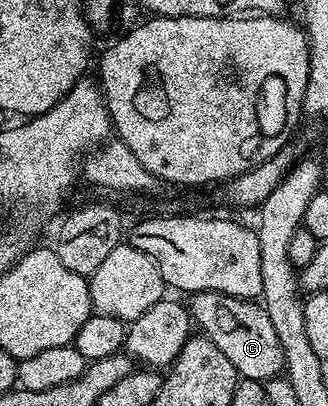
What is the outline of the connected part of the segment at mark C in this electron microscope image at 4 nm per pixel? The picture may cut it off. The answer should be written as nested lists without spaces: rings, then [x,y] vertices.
[[[197,292],[190,295],[189,309],[192,323],[203,329],[200,330],[202,337],[221,348],[240,378],[265,384],[284,373],[281,340],[277,340],[266,306],[249,298],[225,296],[225,292]]]

